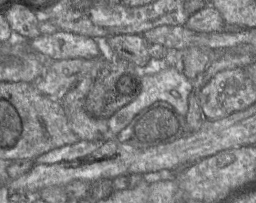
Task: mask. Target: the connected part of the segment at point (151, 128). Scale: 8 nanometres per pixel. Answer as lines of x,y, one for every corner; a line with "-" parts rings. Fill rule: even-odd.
157,101
140,111
115,139
135,149
149,149
181,138
185,135
185,125
186,116
181,115
171,104

